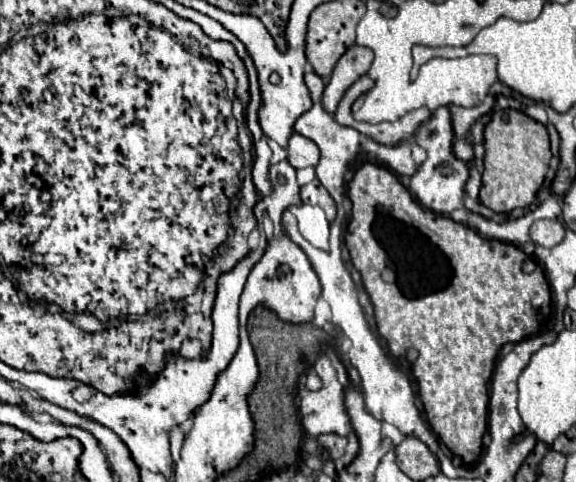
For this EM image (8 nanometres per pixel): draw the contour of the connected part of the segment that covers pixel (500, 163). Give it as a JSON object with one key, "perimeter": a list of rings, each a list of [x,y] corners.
{"perimeter":[[[496,110],[484,128],[484,172],[480,202],[494,212],[510,212],[532,204],[552,158],[544,124],[516,110]]]}

